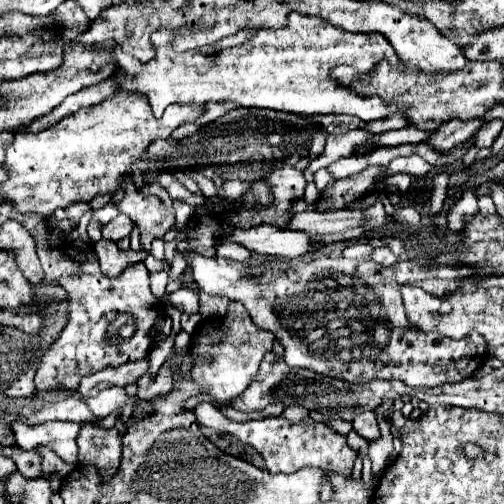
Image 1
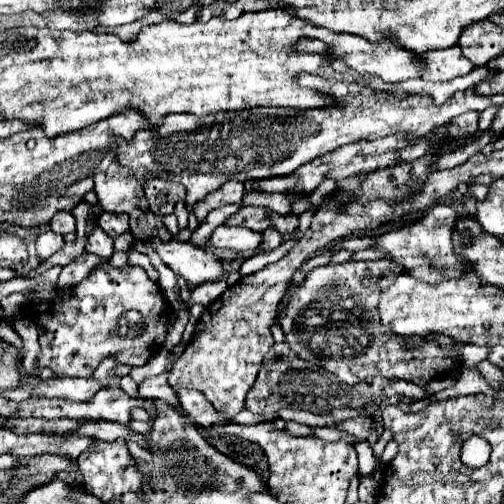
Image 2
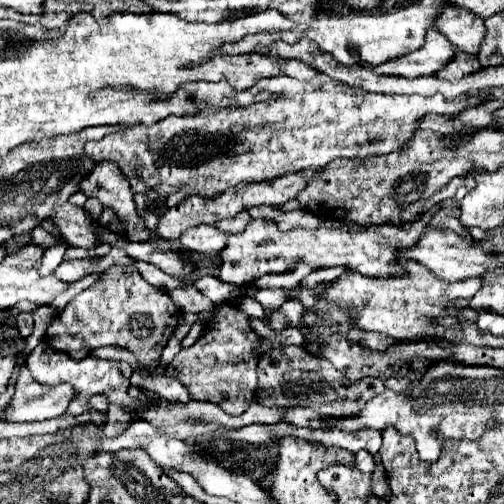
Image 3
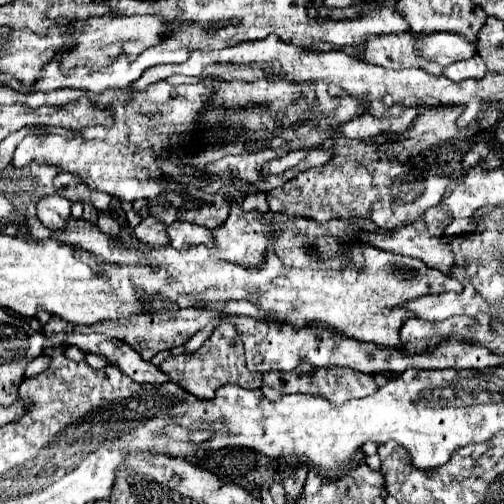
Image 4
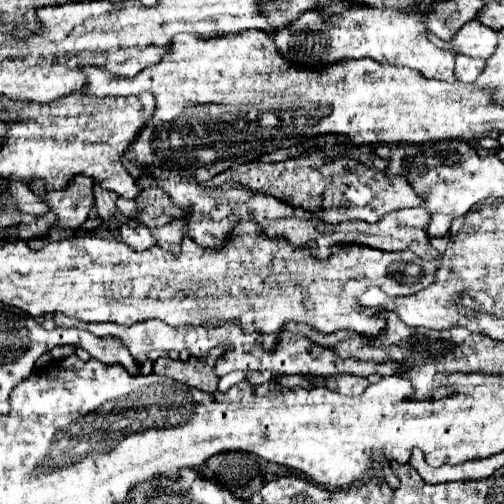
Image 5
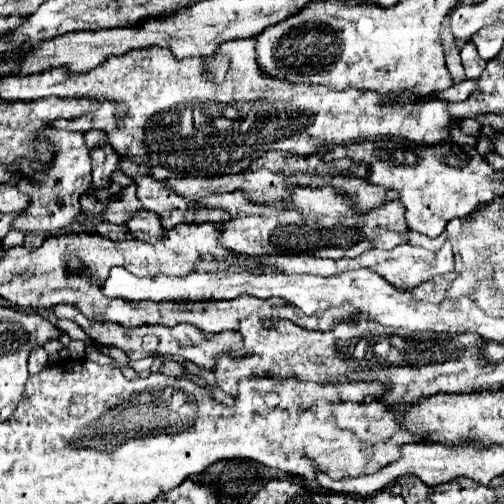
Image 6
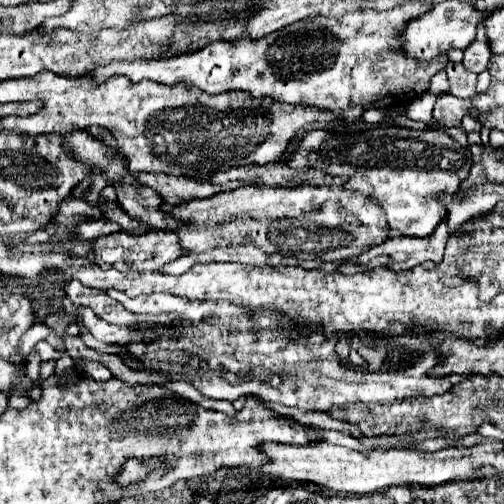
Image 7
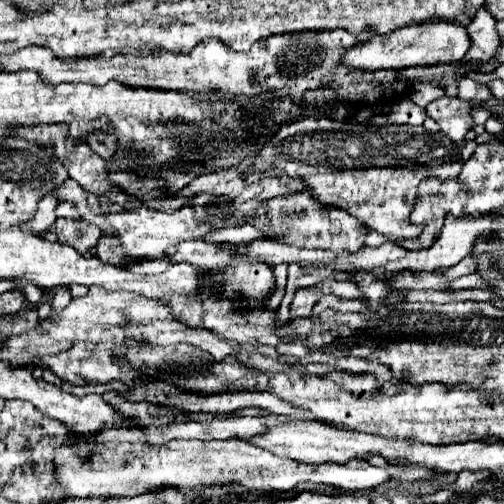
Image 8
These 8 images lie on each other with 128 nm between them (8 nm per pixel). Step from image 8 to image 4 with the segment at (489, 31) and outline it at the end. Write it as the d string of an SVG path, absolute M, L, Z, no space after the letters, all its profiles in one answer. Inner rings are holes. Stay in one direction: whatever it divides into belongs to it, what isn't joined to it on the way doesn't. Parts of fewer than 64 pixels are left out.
M478 54L472 56L472 60L462 60L444 68L444 76L450 80L464 80L464 78L480 80L484 78L484 74L486 74L486 64Z

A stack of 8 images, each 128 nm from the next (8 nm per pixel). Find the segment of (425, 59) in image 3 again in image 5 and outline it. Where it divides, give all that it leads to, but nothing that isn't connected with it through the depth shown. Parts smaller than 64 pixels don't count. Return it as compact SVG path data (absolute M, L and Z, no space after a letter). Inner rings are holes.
M472 20L458 30L450 44L460 54L488 60L488 56L492 56L498 46L498 36L492 28L484 28L484 24L476 24L476 20Z

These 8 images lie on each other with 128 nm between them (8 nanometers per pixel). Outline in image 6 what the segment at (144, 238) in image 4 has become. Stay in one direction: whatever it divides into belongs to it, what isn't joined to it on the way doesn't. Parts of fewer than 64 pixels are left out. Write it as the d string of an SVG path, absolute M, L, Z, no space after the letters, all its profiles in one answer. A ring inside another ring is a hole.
M100 222L98 226L96 226L96 232L100 232L102 236L108 236L108 238L112 238L112 240L128 240L128 238L132 238L130 236L130 232L128 232L128 228L122 224L122 226L116 226L116 224L108 224L108 222Z

